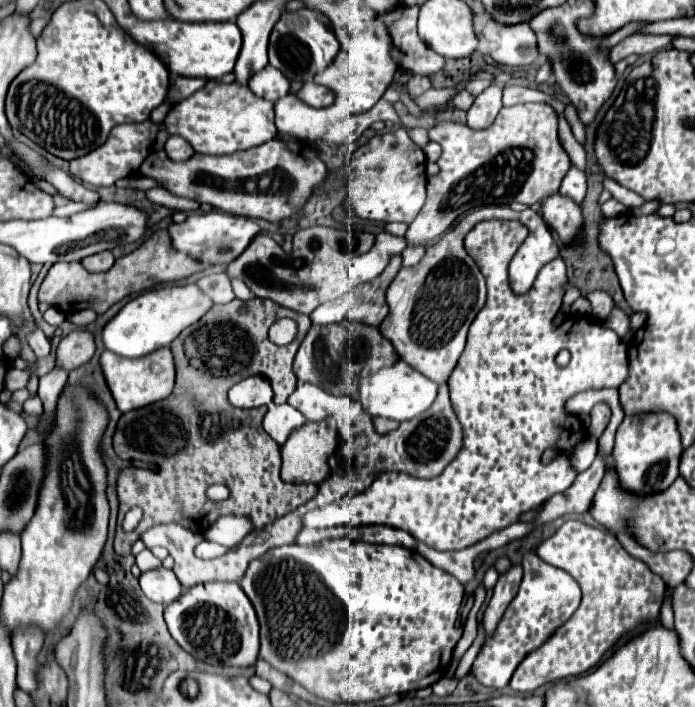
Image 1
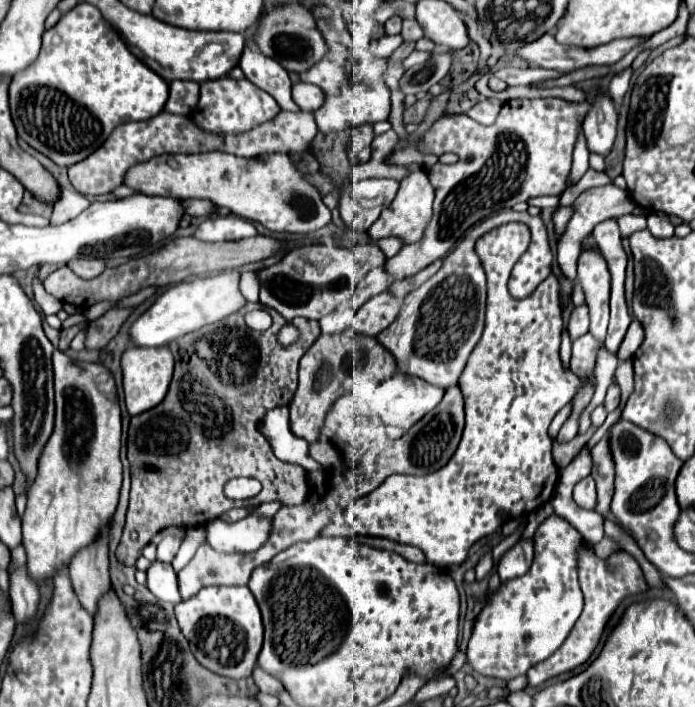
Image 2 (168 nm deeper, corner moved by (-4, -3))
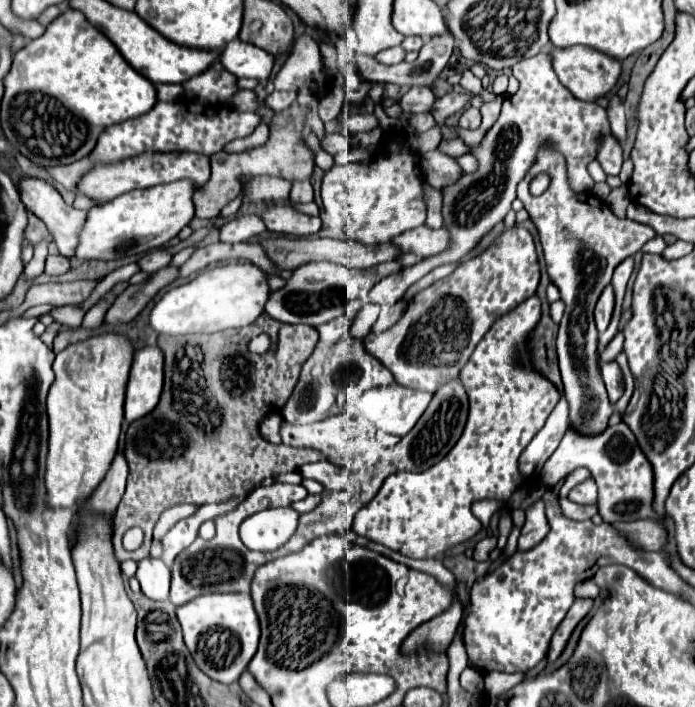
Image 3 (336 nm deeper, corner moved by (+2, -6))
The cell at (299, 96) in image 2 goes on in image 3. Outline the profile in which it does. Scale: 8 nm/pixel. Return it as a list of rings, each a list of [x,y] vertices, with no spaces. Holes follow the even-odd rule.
[[[273,90],[271,94],[267,94],[267,98],[263,100],[263,104],[267,108],[271,108],[273,112],[281,112],[281,110],[289,108],[295,102],[295,98],[297,98],[295,92],[279,92],[279,90]]]

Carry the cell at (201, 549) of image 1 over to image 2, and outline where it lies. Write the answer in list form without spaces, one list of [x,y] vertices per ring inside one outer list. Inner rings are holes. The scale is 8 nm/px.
[[[245,517],[237,523],[215,519],[207,525],[207,545],[219,553],[251,553],[259,549],[271,531],[271,519]]]

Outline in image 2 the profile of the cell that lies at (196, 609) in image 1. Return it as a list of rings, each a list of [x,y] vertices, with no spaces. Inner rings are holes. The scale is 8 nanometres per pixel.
[[[248,585],[204,587],[195,597],[175,605],[175,617],[177,617],[181,633],[189,641],[191,653],[195,655],[195,659],[203,667],[207,667],[213,673],[231,677],[231,679],[243,679],[243,677],[249,677],[253,673],[255,663],[257,663],[257,655],[261,651],[261,643],[263,643],[263,623],[261,623],[261,613],[259,613],[257,601],[251,595]]]

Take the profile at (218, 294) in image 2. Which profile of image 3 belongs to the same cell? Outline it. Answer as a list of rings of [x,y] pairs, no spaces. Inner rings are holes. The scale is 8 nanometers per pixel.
[[[233,262],[207,268],[195,280],[163,294],[151,310],[151,328],[167,336],[243,328],[253,324],[263,314],[269,294],[271,288],[267,284],[267,274],[251,262]]]

